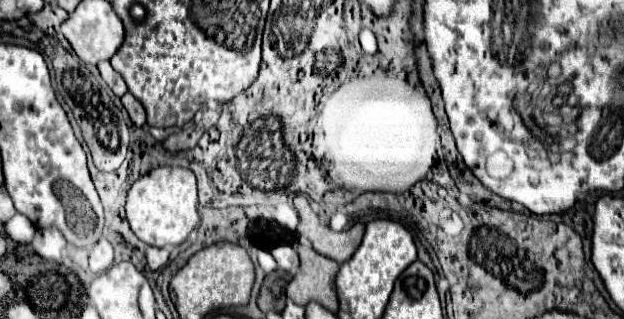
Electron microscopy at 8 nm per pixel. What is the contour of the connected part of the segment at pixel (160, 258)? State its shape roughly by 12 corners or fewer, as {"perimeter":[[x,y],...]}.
{"perimeter":[[146,249],[148,267],[162,269],[168,263],[168,249]]}

